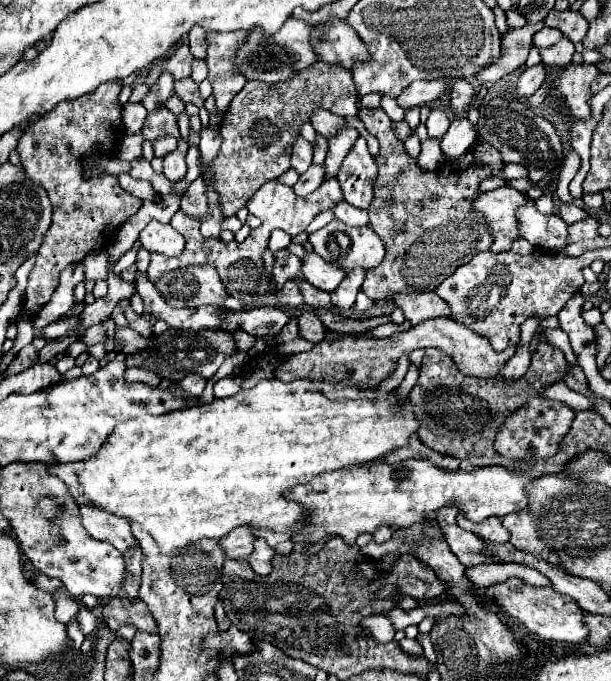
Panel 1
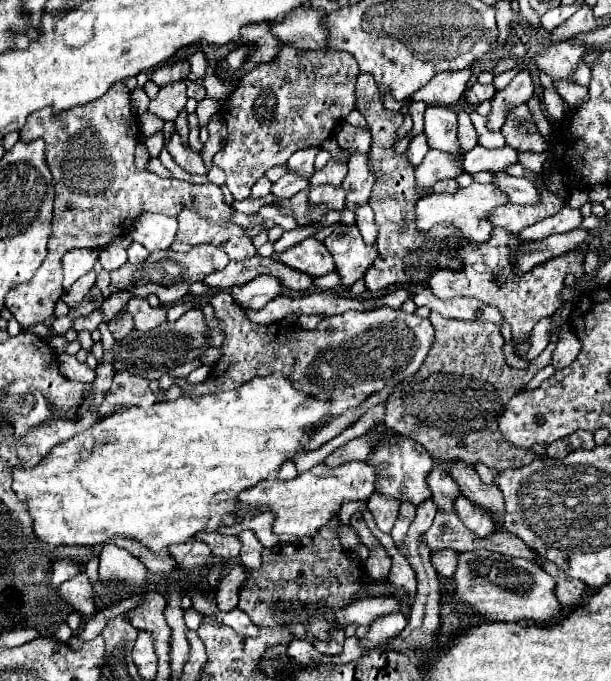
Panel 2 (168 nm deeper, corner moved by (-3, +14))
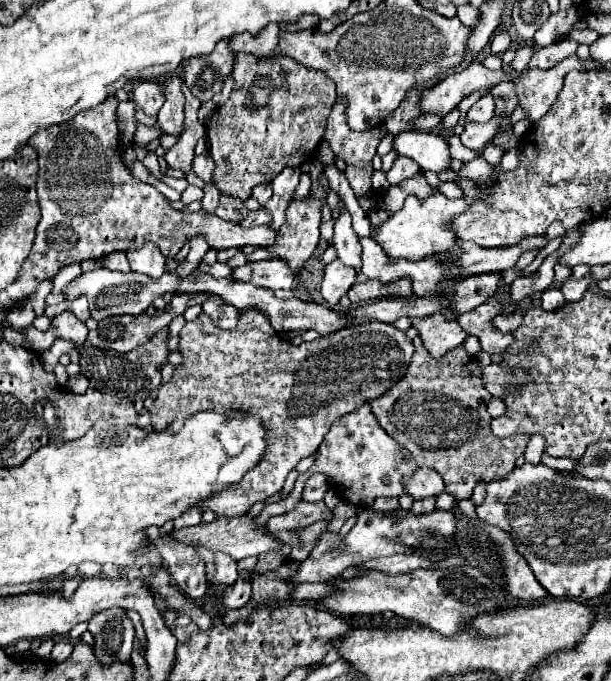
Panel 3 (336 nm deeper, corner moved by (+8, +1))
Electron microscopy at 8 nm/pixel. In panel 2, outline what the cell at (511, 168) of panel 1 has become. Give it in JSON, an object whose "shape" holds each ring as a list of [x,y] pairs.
{"shape":[[[476,144],[464,154],[464,170],[470,174],[484,170],[504,170],[510,164],[516,164],[516,150],[510,146],[484,148]]]}

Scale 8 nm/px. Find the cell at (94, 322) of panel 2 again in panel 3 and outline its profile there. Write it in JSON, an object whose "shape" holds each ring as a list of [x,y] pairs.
{"shape":[[[29,326],[25,332],[25,336],[29,341],[29,345],[34,347],[36,350],[43,351],[51,347],[55,341],[56,330],[51,327],[46,332],[41,332],[35,329],[34,326]]]}

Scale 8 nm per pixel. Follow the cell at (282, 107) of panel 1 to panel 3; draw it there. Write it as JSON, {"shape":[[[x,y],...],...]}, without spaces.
{"shape":[[[239,53],[233,65],[233,79],[235,89],[229,101],[213,111],[213,115],[205,121],[205,127],[209,153],[215,161],[213,183],[221,193],[247,201],[255,185],[271,183],[283,167],[301,167],[303,161],[309,161],[315,155],[325,133],[327,117],[337,99],[337,91],[335,83],[323,71],[307,69],[287,55],[255,57],[249,53]]]}

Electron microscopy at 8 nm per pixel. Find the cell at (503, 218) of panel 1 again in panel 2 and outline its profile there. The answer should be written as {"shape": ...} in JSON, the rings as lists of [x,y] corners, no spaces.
{"shape":[[[470,184],[468,188],[458,188],[454,194],[430,194],[416,202],[416,230],[428,232],[434,224],[454,226],[462,232],[466,242],[486,242],[490,238],[490,224],[486,224],[486,212],[492,212],[496,206],[506,204],[506,194],[494,188],[494,184]]]}

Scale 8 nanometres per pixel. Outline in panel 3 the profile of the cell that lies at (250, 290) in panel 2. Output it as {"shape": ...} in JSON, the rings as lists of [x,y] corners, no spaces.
{"shape":[[[213,295],[203,303],[203,311],[221,327],[221,329],[233,329],[239,323],[239,309],[231,303],[225,303],[223,297]]]}

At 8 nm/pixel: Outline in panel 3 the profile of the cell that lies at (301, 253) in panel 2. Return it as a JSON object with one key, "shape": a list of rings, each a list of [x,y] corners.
{"shape":[[[277,257],[269,261],[259,261],[259,263],[247,263],[243,267],[233,269],[233,279],[235,281],[249,281],[257,287],[265,289],[291,289],[295,283],[295,271],[287,269],[283,261]]]}

